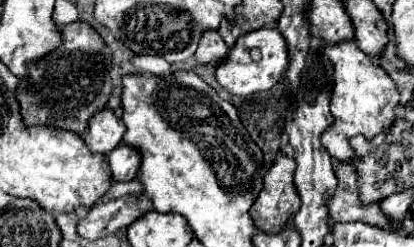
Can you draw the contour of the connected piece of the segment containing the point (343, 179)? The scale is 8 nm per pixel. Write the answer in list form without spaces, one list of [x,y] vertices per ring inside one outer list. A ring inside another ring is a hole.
[[[339,162],[335,168],[337,176],[337,188],[331,198],[325,200],[325,206],[329,210],[329,218],[333,222],[349,222],[349,220],[361,220],[365,224],[373,226],[387,226],[385,216],[381,216],[379,202],[371,206],[361,206],[357,200],[357,178],[353,172],[353,166],[349,162]]]

